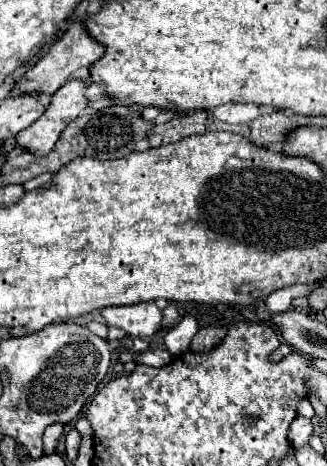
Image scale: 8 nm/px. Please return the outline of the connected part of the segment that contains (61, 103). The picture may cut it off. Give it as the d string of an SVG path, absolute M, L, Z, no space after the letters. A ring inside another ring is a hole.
M68 80L52 96L48 110L32 126L16 134L16 144L38 156L48 154L56 144L56 138L60 138L60 130L88 108L86 90L88 84L84 80Z

